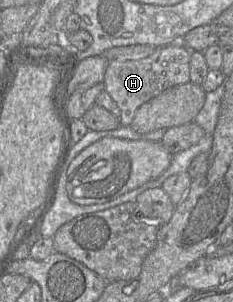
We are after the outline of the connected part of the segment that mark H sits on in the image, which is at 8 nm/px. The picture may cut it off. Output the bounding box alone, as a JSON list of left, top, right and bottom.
[104,42,190,126]

